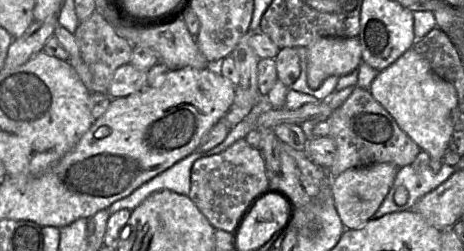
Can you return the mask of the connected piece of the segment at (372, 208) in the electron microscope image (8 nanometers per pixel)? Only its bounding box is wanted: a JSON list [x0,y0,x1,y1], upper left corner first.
[332,163,398,229]

